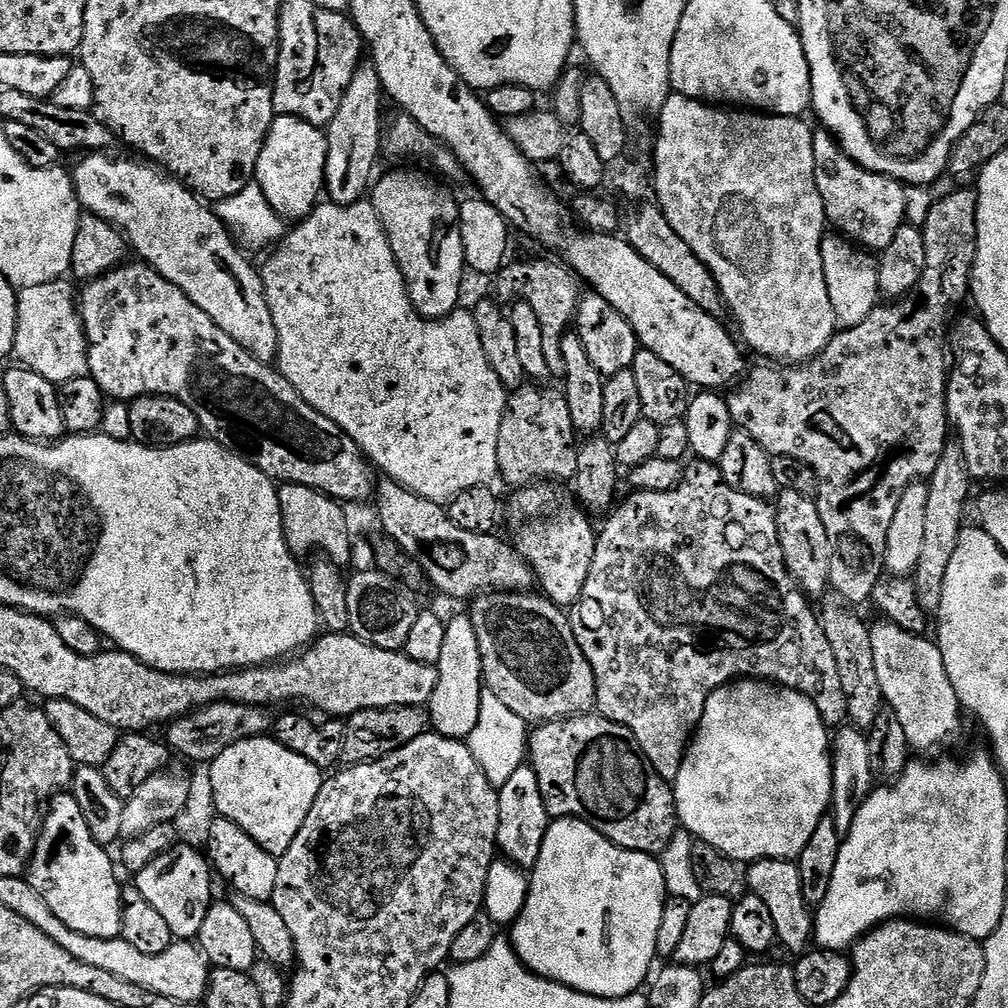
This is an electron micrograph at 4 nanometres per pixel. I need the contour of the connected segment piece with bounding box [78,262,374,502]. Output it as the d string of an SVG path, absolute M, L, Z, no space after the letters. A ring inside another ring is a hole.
M125 262L97 280L87 281L78 300L88 335L88 371L105 397L131 402L139 396L169 396L198 414L201 429L211 439L249 460L273 482L310 486L341 502L364 500L367 496L369 499L373 495L373 465L337 424L311 408L272 364L263 364L242 350L174 282L166 282L162 274L146 263L132 263Z

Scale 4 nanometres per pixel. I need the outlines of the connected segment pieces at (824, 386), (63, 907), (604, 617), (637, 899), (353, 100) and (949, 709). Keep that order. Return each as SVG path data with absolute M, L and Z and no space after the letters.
M971 187L960 188L949 196L941 195L936 204L926 214L926 222L922 226L924 241L926 242L926 267L916 283L916 288L911 294L895 301L881 303L858 326L853 328L840 328L832 341L810 361L799 366L789 366L783 362L761 359L747 369L746 375L727 393L726 399L730 406L730 418L739 431L750 434L754 442L763 446L769 456L789 456L806 462L818 474L820 491L814 499L818 506L818 514L822 518L822 526L826 526L826 534L830 538L832 547L832 561L830 562L829 585L836 588L835 595L849 606L868 604L876 583L885 575L884 559L886 558L886 534L890 534L890 522L894 519L894 510L898 510L898 502L902 494L911 484L927 481L934 474L934 466L944 453L945 444L950 440L950 425L948 422L948 373L950 371L950 329L957 315L956 307L963 300L967 301L972 286L972 263L976 257L976 243L978 242L978 218L976 217L976 194Z
M65 790L52 797L43 813L42 827L36 837L36 849L28 862L26 878L30 886L38 890L42 902L54 910L58 922L66 922L70 930L90 938L115 940L120 935L124 903L120 897L122 883L116 877L117 865L114 860L112 865L108 852L105 845L94 842L94 834L90 834L90 826L86 826L78 802L71 791Z
M693 459L691 463L692 465L689 463L685 467L684 476L678 482L678 486L674 486L674 490L633 491L632 497L624 505L621 503L603 521L605 522L604 529L601 527L596 537L594 562L590 566L586 586L580 595L580 603L570 612L574 638L582 654L586 654L586 662L590 662L594 670L595 711L610 722L618 722L629 728L634 738L638 738L654 770L663 780L669 782L674 782L678 778L678 770L682 770L684 754L688 750L688 745L692 743L692 737L700 724L702 710L710 694L723 684L730 684L734 680L741 678L766 680L773 684L780 684L783 688L792 688L796 692L806 694L806 698L810 698L810 702L818 706L824 723L829 729L835 730L848 720L846 694L842 690L842 681L838 679L838 662L834 662L834 650L830 650L830 642L826 642L826 634L820 625L817 609L815 607L812 609L808 605L811 604L809 597L805 596L786 566L778 538L775 507L769 501L747 496L731 488L724 481L719 467L713 461Z
M556 818L549 823L546 838L542 842L542 854L538 854L538 862L530 869L528 897L522 906L522 914L518 917L516 923L511 925L510 932L512 932L512 936L510 935L510 943L515 948L521 962L533 974L540 976L543 980L553 980L587 996L597 996L603 1000L617 1000L623 996L639 993L645 987L646 981L653 971L652 963L657 963L658 926L662 926L662 910L667 896L668 887L664 881L662 866L655 855L647 852L626 850L622 846L610 842L601 832L594 830L594 826L590 826L584 820Z
M370 62L361 63L352 76L350 86L342 98L342 106L338 106L338 114L326 126L328 138L328 153L326 154L323 191L327 199L333 204L359 204L369 195L374 183L372 171L376 168L376 159L382 156L382 133L386 128L384 120L384 104L386 93L382 82L378 78L378 70Z
M879 623L871 625L874 667L878 669L884 703L898 714L898 722L902 722L902 730L906 730L909 749L913 753L936 752L954 743L960 736L962 709L954 686L950 686L950 674L946 674L939 643L932 641L931 644L927 635L907 632L897 624Z

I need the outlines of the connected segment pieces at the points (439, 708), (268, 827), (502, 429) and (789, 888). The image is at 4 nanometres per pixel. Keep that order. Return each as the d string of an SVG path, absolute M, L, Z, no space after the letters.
M471 615L456 616L446 623L446 639L438 665L440 685L427 702L431 727L440 736L464 740L478 725L479 702L484 671L478 650L478 634L474 632Z
M271 735L234 742L230 750L222 750L218 758L210 762L208 784L212 787L212 800L221 817L246 830L262 850L274 857L281 857L298 838L298 830L306 822L325 773L314 762L286 750Z
M526 382L520 388L515 389L509 395L504 413L502 414L502 426L498 426L498 466L503 475L513 476L512 488L519 490L525 487L526 482L561 482L560 480L568 480L568 482L575 481L576 471L578 470L578 433L574 422L570 419L570 406L566 406L566 398L563 391L559 387L544 388L548 386L541 386L536 382Z
M753 860L747 868L747 891L762 898L762 903L770 909L777 941L781 945L784 943L795 954L809 951L814 940L814 912L804 897L799 863L792 860Z

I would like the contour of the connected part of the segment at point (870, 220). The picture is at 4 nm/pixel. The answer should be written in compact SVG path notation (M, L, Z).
M817 129L812 141L815 185L822 197L825 219L862 248L872 252L884 251L907 219L907 189L897 180L858 166L827 129Z

